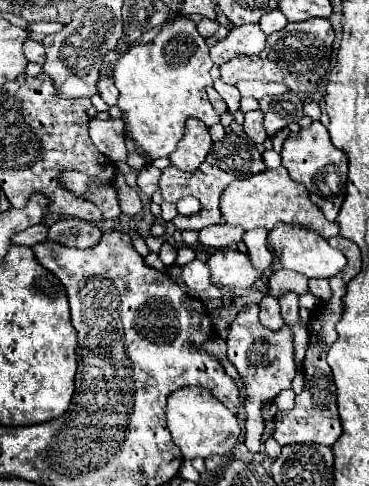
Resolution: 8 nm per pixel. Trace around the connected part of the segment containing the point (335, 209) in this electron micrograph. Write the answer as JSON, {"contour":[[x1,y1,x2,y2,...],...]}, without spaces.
{"contour":[[312,122,308,128,300,128,298,132,292,132,288,136,282,148,282,166,288,168,290,178,294,182,300,182,308,188,312,202,316,202,316,206,322,208,324,216,328,220,336,220,346,194,348,156,344,154,344,150,332,144,328,130,322,122]]}

